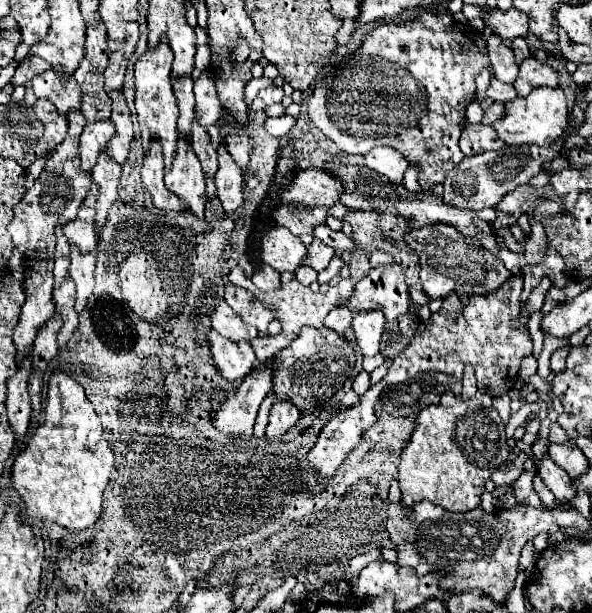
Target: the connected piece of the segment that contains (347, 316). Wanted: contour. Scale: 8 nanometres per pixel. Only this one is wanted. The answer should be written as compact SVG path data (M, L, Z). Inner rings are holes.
M335 307L327 317L325 317L325 327L333 329L341 337L345 337L345 331L351 327L353 313L349 313L347 307Z

